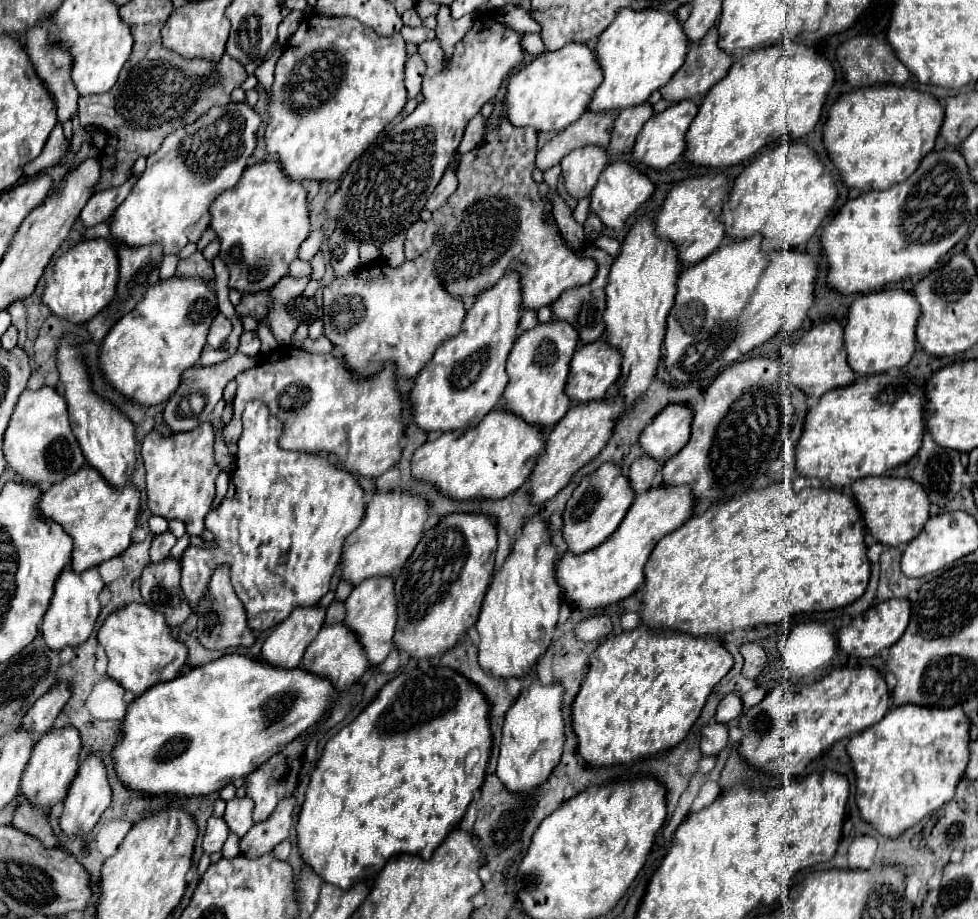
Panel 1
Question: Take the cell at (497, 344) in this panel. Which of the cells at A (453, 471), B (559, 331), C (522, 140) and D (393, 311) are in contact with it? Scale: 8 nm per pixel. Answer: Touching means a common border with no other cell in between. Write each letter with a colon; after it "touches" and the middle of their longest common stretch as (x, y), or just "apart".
A: touches (474, 426)
B: touches (505, 369)
C: touches (500, 278)
D: touches (441, 343)

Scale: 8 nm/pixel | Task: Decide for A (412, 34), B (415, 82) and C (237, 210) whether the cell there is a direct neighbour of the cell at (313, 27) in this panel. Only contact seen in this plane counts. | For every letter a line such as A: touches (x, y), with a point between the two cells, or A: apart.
A: touches (403, 39)
B: touches (404, 77)
C: touches (283, 171)

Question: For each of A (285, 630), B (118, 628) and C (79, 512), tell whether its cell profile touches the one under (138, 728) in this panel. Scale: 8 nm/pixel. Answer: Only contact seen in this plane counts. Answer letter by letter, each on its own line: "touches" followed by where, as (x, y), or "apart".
A: touches (277, 666)
B: touches (158, 683)
C: apart

